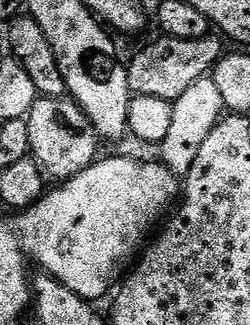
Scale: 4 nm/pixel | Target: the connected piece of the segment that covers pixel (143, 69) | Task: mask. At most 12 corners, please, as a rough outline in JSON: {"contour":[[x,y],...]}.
{"contour":[[213,33],[157,37],[128,60],[134,96],[183,97],[221,60]]}

